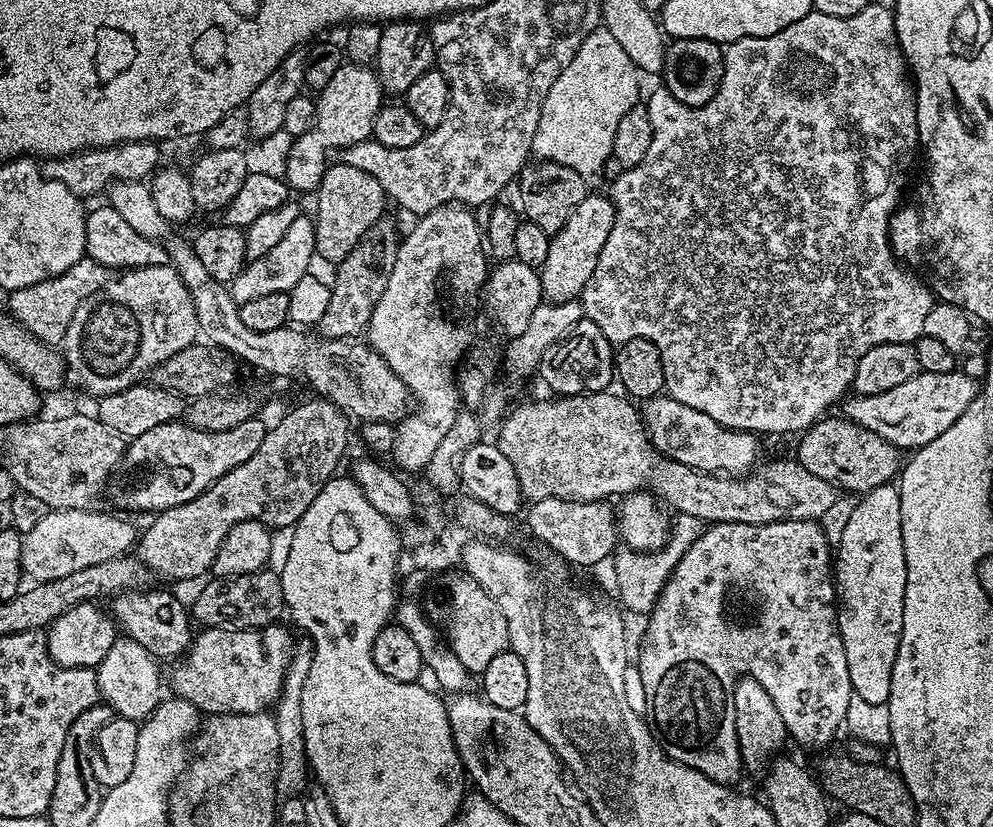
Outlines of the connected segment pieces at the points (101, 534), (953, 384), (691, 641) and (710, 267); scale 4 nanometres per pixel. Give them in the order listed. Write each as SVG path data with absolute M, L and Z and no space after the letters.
M87 508L49 510L34 530L23 535L24 545L20 553L25 577L32 582L58 580L80 570L86 570L90 566L98 566L98 562L106 562L110 558L131 553L138 540L137 529L132 529L131 522L123 520L120 516L110 516L106 512L96 511Z
M963 370L950 374L920 371L917 376L910 378L910 382L894 386L894 390L886 390L886 394L853 395L843 415L855 424L861 424L868 432L878 434L878 438L890 442L898 450L915 450L934 442L938 434L950 430L950 426L958 422L962 410L974 402L977 391L977 381L972 381Z
M773 520L770 524L737 524L735 522L716 522L708 528L688 549L684 552L684 557L679 561L675 561L674 567L664 583L664 588L660 591L660 596L656 599L656 604L653 605L650 615L647 617L648 629L644 632L644 641L640 644L640 661L638 667L642 674L642 687L646 690L646 702L648 703L648 710L646 713L647 719L650 721L650 727L660 745L664 749L664 753L672 760L678 761L679 764L690 766L694 770L698 770L702 774L706 774L706 778L710 778L719 784L726 784L729 786L736 786L740 780L740 772L742 773L742 765L740 762L740 747L738 746L738 734L734 726L734 690L736 689L736 681L742 676L749 676L754 678L754 682L759 682L762 685L762 690L766 690L766 694L770 694L770 698L774 702L774 706L778 706L778 714L782 714L782 722L786 722L786 730L789 737L793 741L797 740L800 744L805 744L808 748L824 748L840 730L845 727L845 720L847 718L847 711L850 707L850 700L854 695L852 687L850 686L850 670L846 667L846 646L842 646L842 634L838 630L838 622L836 621L836 610L838 601L836 599L836 585L834 583L834 556L830 551L828 552L828 536L820 529L821 525L815 520Z
M869 2L858 14L850 18L834 18L830 14L822 14L818 11L810 11L798 22L778 30L778 34L769 36L747 36L741 40L734 40L723 49L724 69L718 90L710 102L706 102L701 108L691 108L682 102L678 102L665 90L663 86L656 86L656 89L648 96L648 109L646 115L648 118L648 130L652 133L650 146L646 150L646 156L638 162L638 166L625 168L619 174L620 177L612 184L612 193L610 199L616 217L614 226L610 230L610 236L606 238L606 246L602 246L602 254L598 254L598 264L594 266L594 274L590 282L586 282L584 292L578 297L584 307L584 315L591 320L598 330L613 346L619 346L630 342L634 338L649 340L658 350L660 361L664 367L664 387L667 395L672 399L690 406L694 410L706 414L716 424L724 428L734 428L763 434L763 432L796 432L803 433L812 427L817 420L821 419L829 411L828 407L839 398L845 391L846 393L852 387L854 370L856 364L874 346L883 344L911 344L915 345L919 336L924 335L924 323L926 314L930 314L934 303L934 293L927 283L922 282L916 276L911 276L904 267L898 263L898 258L892 252L892 244L888 240L888 223L892 220L892 213L900 207L904 192L904 183L908 180L908 171L912 168L912 163L918 160L918 137L916 135L916 94L909 77L906 75L906 61L903 52L900 51L900 44L896 41L896 25L894 23L894 12L891 7L884 4Z

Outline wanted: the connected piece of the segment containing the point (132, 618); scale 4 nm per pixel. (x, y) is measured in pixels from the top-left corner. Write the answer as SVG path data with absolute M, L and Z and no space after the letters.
M148 590L143 594L121 592L119 596L111 597L110 612L122 629L123 635L134 638L134 642L146 646L146 650L150 650L150 654L155 656L157 661L165 662L164 660L172 659L175 661L191 648L194 624L190 619L189 609L178 597L171 596L168 592L152 591Z

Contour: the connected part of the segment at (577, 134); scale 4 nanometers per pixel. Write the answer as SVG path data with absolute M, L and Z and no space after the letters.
M603 26L588 32L574 58L570 58L554 86L550 86L544 95L538 130L532 143L533 153L541 161L568 168L583 178L602 171L612 154L618 122L635 109L632 107L640 96L639 78L634 62L630 62L626 50L618 46L612 34Z

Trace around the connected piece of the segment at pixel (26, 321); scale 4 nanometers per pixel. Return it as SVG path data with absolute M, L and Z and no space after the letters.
M87 258L80 260L70 271L54 280L46 280L42 284L35 284L32 288L20 288L7 297L7 311L13 320L21 325L41 343L49 346L60 346L64 343L64 336L72 320L77 319L80 307L99 290L109 283L109 269L98 262Z

